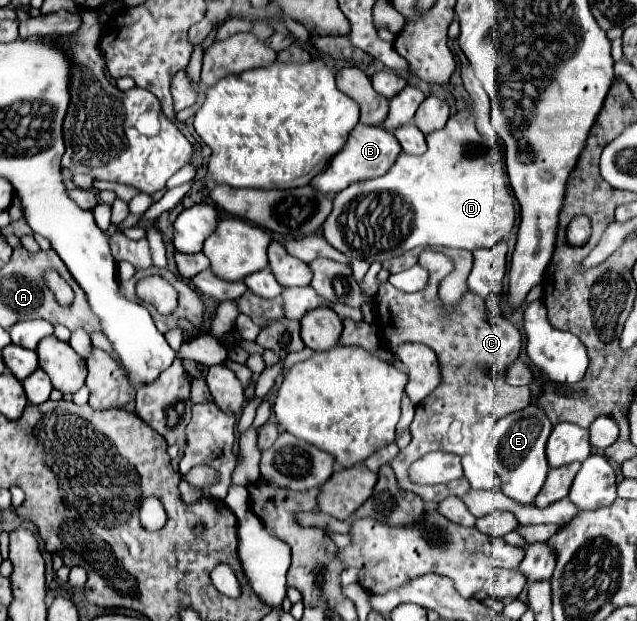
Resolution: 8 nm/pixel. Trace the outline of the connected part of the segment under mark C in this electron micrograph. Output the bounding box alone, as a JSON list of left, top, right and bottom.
[375,250,521,502]

